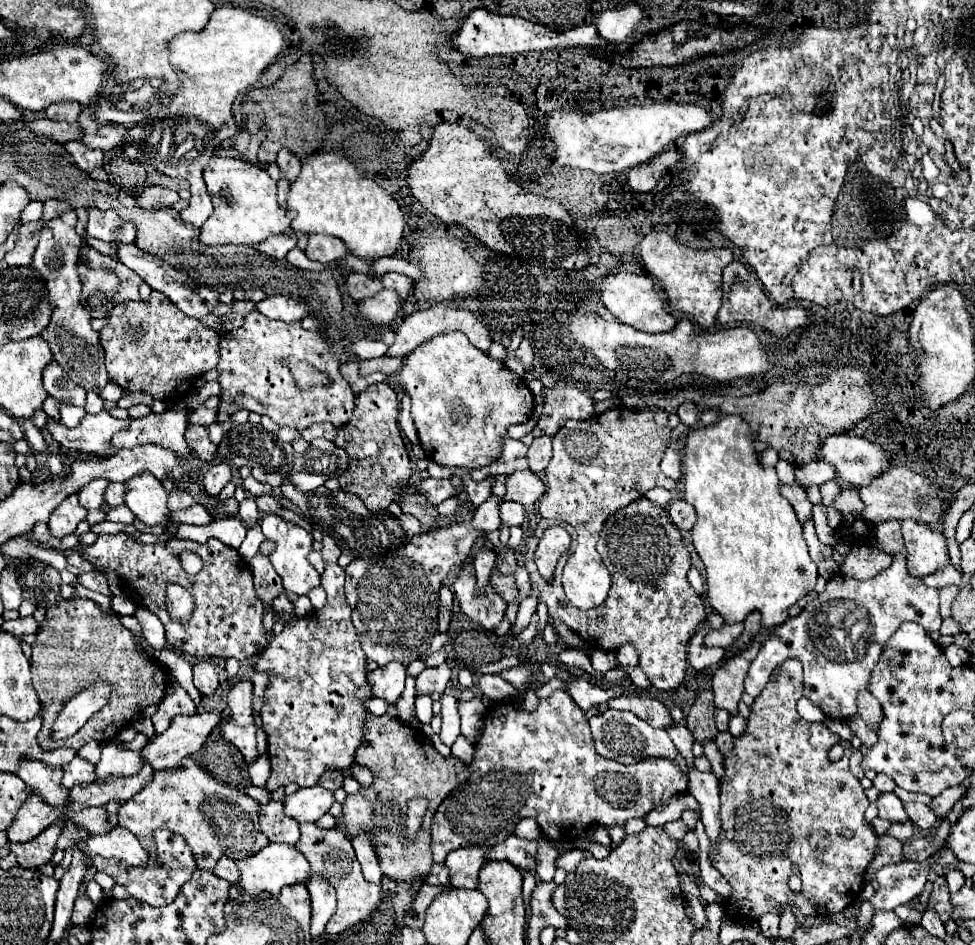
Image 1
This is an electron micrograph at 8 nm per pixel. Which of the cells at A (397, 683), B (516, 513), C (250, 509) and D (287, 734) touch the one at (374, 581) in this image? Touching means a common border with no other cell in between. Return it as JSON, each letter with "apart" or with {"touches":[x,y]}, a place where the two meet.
{"A":{"touches":[392,662]},"B":{"touches":[499,512]},"C":"apart","D":{"touches":[350,617]}}

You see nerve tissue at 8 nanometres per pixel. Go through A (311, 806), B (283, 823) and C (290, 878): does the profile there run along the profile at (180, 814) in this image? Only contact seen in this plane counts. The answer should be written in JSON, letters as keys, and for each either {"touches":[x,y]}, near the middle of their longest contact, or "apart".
{"A":"apart","B":{"touches":[259,825]},"C":{"touches":[252,854]}}

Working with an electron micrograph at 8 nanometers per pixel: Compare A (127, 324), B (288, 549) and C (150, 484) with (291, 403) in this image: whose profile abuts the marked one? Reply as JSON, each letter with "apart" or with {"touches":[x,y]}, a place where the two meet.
{"A":{"touches":[218,351]},"B":"apart","C":"apart"}

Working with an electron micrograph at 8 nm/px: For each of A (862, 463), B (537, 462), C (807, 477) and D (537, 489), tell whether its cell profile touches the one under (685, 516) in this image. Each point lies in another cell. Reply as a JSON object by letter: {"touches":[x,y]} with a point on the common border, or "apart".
{"A":"apart","B":"apart","C":"apart","D":"apart"}

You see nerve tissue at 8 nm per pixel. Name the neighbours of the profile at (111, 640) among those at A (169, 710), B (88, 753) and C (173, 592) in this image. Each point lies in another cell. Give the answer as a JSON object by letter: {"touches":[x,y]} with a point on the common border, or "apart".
{"A":{"touches":[165,690]},"B":{"touches":[88,742]},"C":"apart"}

